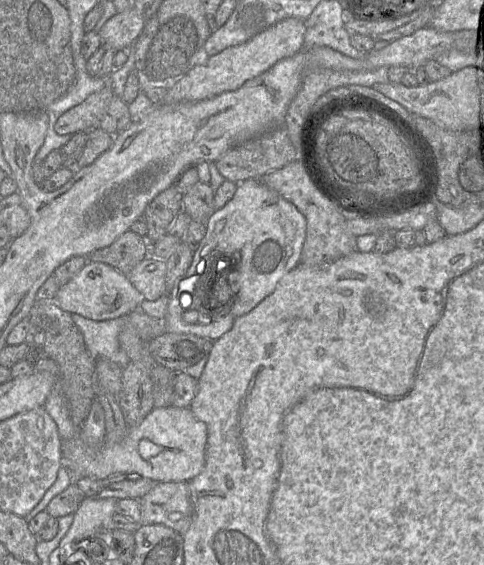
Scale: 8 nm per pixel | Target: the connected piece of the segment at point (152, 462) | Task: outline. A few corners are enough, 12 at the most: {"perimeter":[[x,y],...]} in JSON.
{"perimeter":[[154,408],[97,448],[62,440],[75,478],[189,482],[207,427],[190,408]]}

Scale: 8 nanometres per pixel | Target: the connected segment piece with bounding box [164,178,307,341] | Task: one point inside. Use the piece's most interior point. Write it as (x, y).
(254, 240)

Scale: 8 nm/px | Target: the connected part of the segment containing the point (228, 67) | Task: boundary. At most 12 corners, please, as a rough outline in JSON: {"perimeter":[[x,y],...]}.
{"perimeter":[[287,18],[194,65],[163,105],[233,91],[304,48]]}

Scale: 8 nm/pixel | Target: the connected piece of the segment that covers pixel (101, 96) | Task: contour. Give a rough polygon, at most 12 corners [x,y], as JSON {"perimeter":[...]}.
{"perimeter":[[110,85],[63,113],[59,135],[99,128],[114,97]]}

